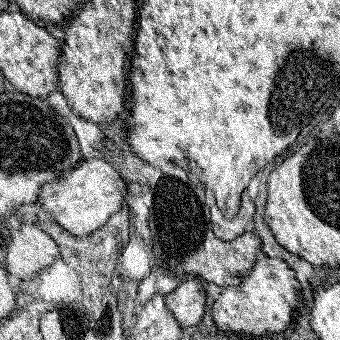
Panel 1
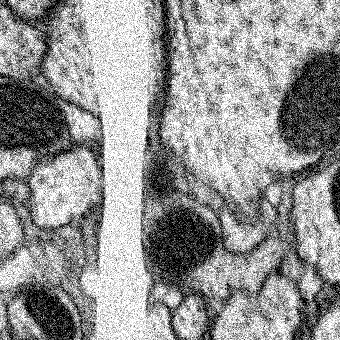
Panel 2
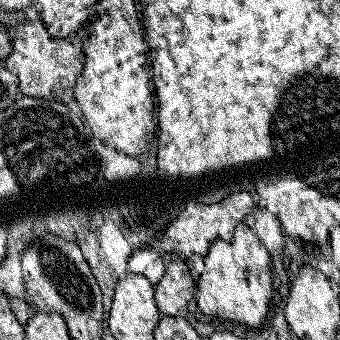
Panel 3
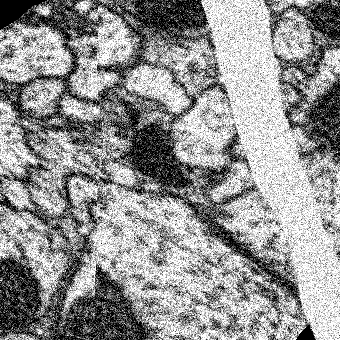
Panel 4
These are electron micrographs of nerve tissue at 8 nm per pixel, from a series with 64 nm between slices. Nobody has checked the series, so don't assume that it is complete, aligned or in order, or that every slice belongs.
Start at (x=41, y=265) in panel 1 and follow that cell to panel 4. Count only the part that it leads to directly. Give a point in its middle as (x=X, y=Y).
(x=290, y=37)

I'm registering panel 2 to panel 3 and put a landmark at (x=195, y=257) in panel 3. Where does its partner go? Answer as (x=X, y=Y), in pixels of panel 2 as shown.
(x=213, y=296)

